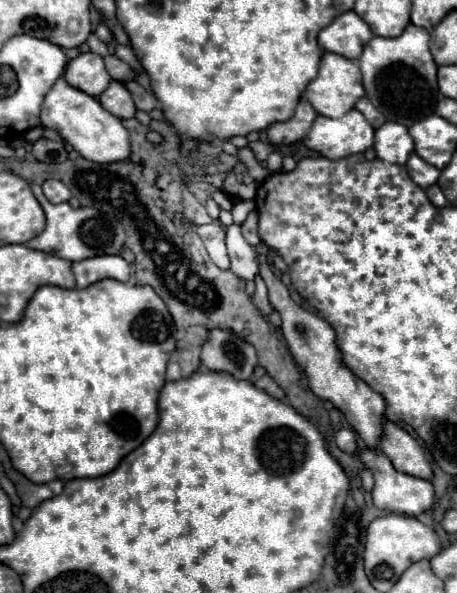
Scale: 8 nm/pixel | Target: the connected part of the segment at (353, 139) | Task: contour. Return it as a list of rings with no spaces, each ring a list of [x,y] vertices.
[[[353,108],[341,118],[317,116],[305,138],[305,146],[325,158],[337,160],[365,152],[373,146],[373,136],[375,130],[371,124],[359,110]]]

